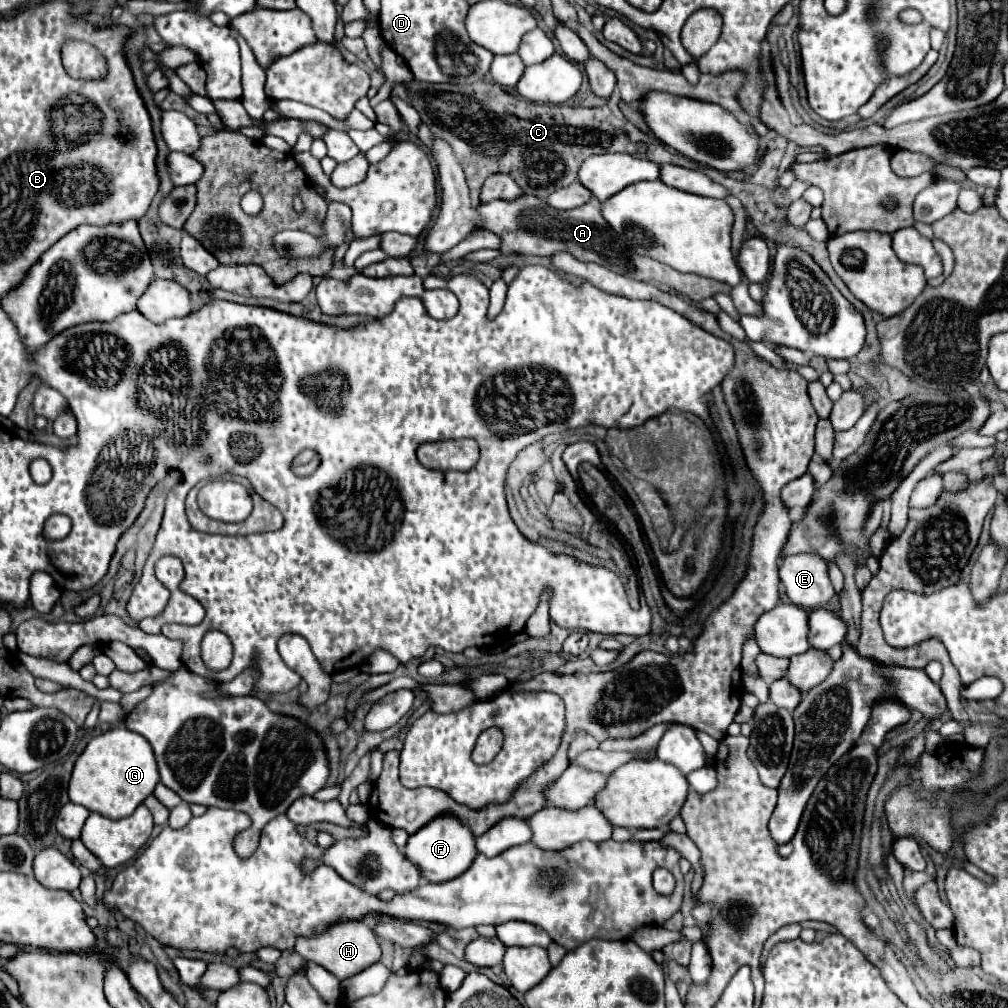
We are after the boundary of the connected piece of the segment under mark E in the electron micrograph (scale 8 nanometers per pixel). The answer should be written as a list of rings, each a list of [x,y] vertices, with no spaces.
[[[786,555],[778,567],[780,583],[790,603],[802,609],[818,609],[834,597],[826,561],[820,555]]]

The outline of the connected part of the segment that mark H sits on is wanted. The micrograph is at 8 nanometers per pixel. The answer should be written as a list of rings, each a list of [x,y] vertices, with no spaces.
[[[338,921],[326,927],[320,935],[310,938],[299,937],[294,945],[294,951],[298,951],[306,961],[320,963],[340,981],[364,971],[366,967],[374,965],[380,959],[378,939],[364,921]]]

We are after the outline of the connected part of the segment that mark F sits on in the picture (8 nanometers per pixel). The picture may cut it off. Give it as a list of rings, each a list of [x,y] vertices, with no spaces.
[[[438,815],[436,819],[426,823],[422,829],[418,829],[408,839],[404,853],[412,863],[416,863],[422,869],[422,875],[432,883],[450,881],[450,879],[462,875],[462,871],[466,871],[466,867],[478,855],[474,833],[470,831],[470,827],[466,823],[462,823],[454,815]]]

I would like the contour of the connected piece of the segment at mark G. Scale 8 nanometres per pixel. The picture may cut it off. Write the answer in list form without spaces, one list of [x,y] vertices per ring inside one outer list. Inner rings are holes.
[[[124,725],[114,727],[98,737],[92,737],[86,749],[78,755],[68,785],[72,803],[88,807],[88,811],[100,813],[108,819],[122,819],[134,813],[134,809],[150,795],[160,781],[152,747],[142,735],[128,731]]]

